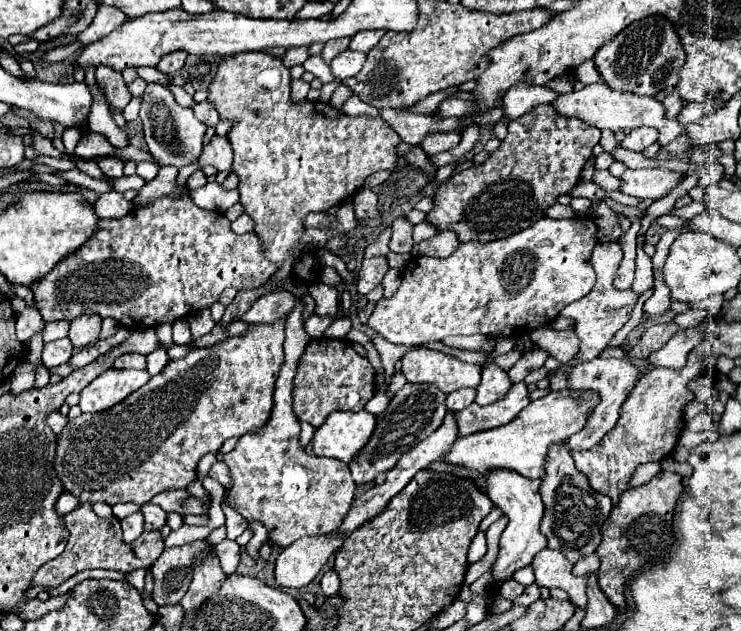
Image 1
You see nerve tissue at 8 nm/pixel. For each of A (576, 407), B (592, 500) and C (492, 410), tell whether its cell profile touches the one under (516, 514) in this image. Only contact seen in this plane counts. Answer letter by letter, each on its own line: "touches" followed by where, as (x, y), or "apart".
A: touches (512, 471)
B: touches (543, 514)
C: apart

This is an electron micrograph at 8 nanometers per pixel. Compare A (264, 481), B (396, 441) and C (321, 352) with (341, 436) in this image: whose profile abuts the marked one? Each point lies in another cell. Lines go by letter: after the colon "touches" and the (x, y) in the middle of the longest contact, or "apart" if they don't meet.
A: touches (331, 457)
B: touches (368, 440)
C: touches (335, 411)

